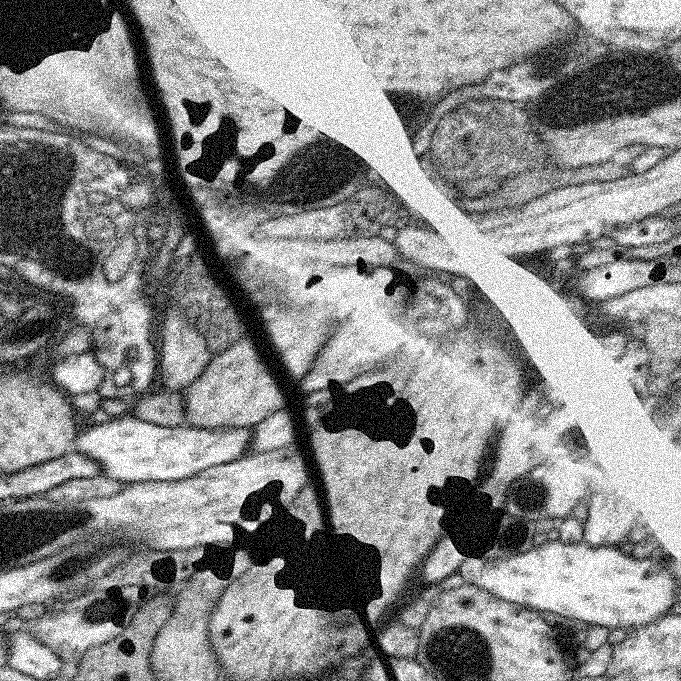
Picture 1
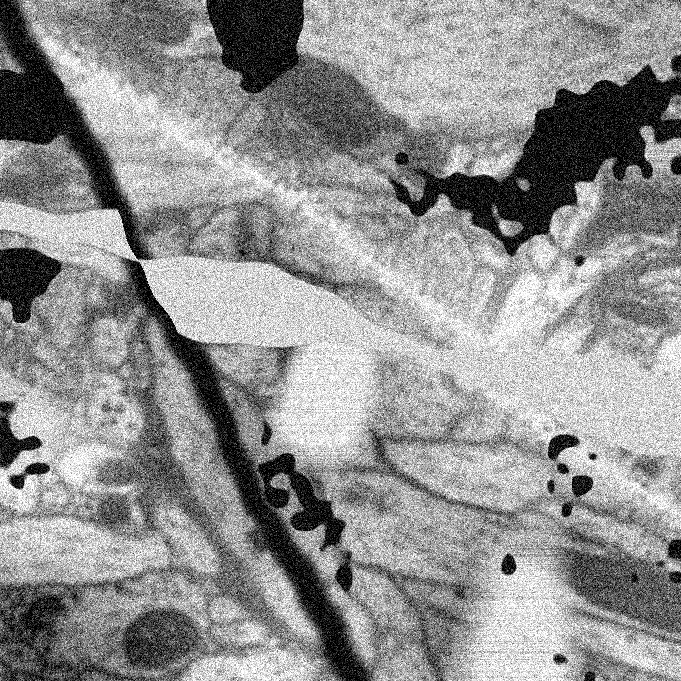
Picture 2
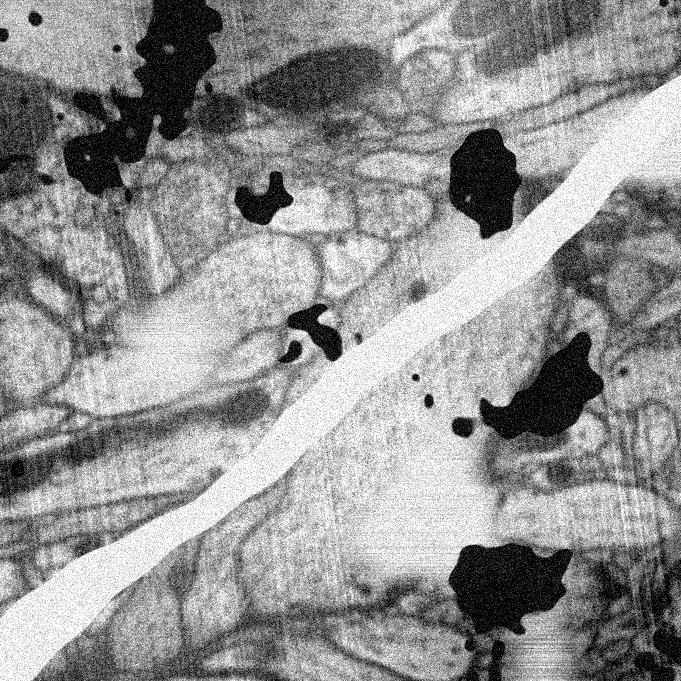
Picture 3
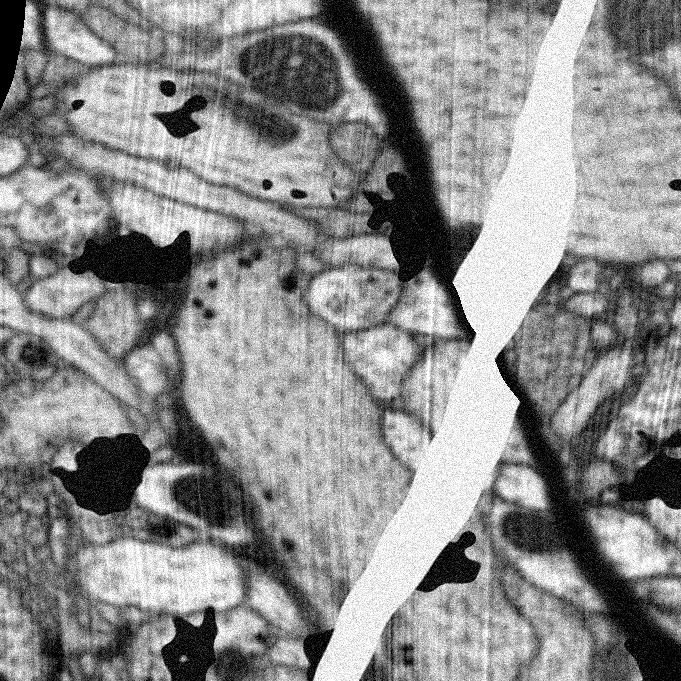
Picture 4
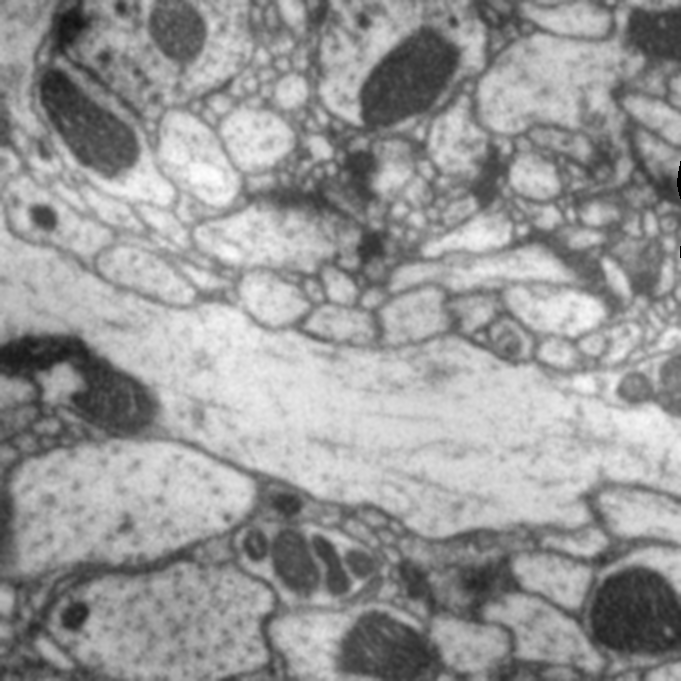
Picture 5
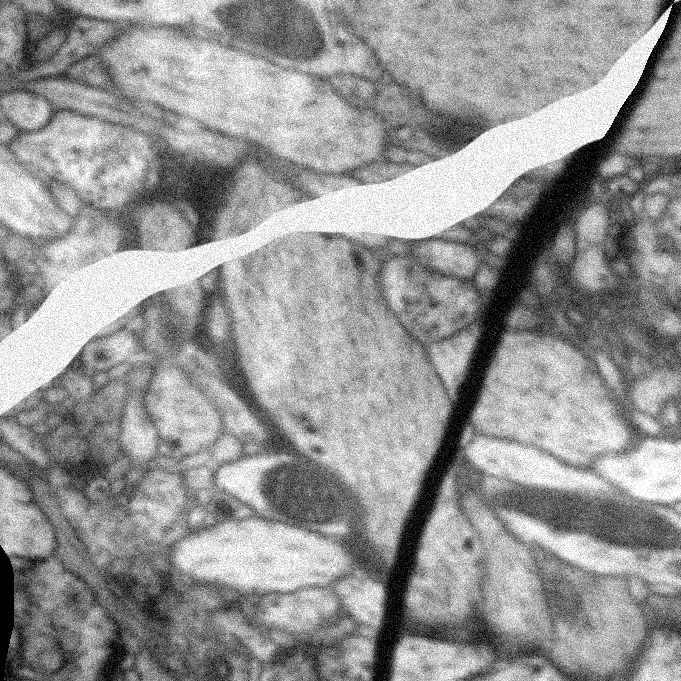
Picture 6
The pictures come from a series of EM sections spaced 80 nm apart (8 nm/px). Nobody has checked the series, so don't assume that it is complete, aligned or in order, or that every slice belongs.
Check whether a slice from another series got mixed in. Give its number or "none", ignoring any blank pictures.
5

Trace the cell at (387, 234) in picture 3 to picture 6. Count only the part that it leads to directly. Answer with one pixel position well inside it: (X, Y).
(428, 306)

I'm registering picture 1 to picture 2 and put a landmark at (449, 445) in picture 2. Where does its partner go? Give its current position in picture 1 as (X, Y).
(169, 431)

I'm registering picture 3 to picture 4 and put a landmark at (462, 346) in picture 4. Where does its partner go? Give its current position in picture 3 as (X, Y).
(261, 240)

